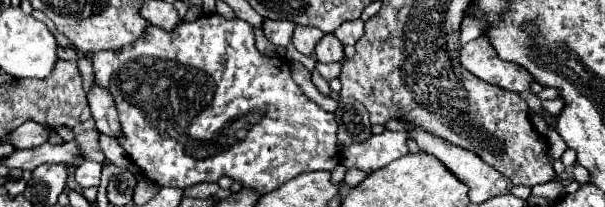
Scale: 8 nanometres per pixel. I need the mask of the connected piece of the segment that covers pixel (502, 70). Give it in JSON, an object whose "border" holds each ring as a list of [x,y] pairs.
{"border":[[[479,36],[463,44],[461,64],[481,80],[513,92],[525,92],[535,82],[527,68],[501,60],[487,36]]]}

